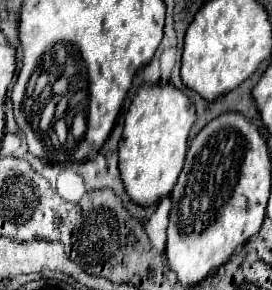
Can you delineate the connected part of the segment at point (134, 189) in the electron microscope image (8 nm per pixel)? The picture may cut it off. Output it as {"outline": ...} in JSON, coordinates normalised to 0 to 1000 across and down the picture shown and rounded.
{"outline":[[[529,286],[507,300],[456,403],[456,466],[441,486],[441,603],[463,666],[500,700],[574,700],[610,679],[676,562],[691,459],[721,410],[713,355],[625,286]]]}

